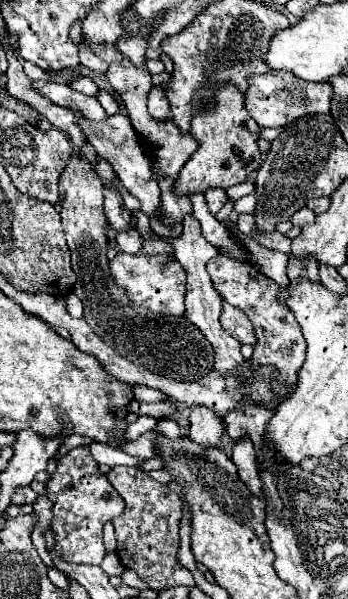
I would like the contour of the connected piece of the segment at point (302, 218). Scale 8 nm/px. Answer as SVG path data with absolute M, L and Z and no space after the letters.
M302 207L300 211L296 211L296 213L290 217L292 225L298 225L298 227L302 227L302 225L306 225L306 223L314 223L314 219L316 219L316 215L314 215L312 211L308 211L308 207Z

